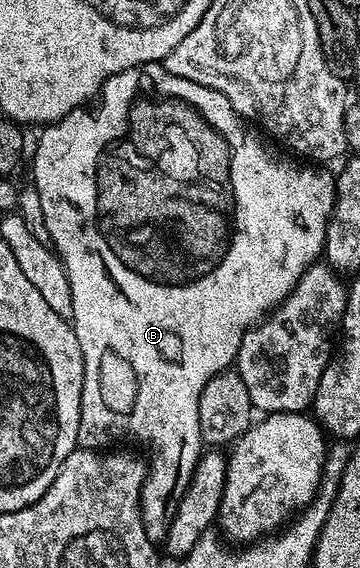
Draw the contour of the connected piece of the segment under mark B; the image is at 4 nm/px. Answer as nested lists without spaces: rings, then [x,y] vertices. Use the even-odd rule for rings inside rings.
[[[163,63],[139,64],[136,68],[128,68],[125,72],[111,76],[91,106],[76,108],[56,123],[47,125],[41,131],[44,133],[36,144],[36,157],[32,160],[31,183],[41,199],[42,214],[45,215],[51,243],[68,272],[72,291],[70,323],[76,330],[78,346],[84,359],[84,389],[76,443],[89,450],[103,449],[108,432],[117,428],[148,444],[152,451],[152,464],[150,460],[140,491],[140,517],[144,520],[146,534],[153,542],[167,541],[174,514],[178,514],[178,506],[184,497],[172,496],[170,458],[172,450],[180,450],[180,432],[188,432],[188,416],[198,416],[198,402],[206,382],[235,365],[244,333],[263,320],[277,304],[281,304],[292,293],[301,274],[321,259],[328,220],[336,204],[333,173],[323,172],[320,166],[303,168],[288,160],[275,160],[244,127],[245,121],[222,94],[198,82],[170,74]]]

